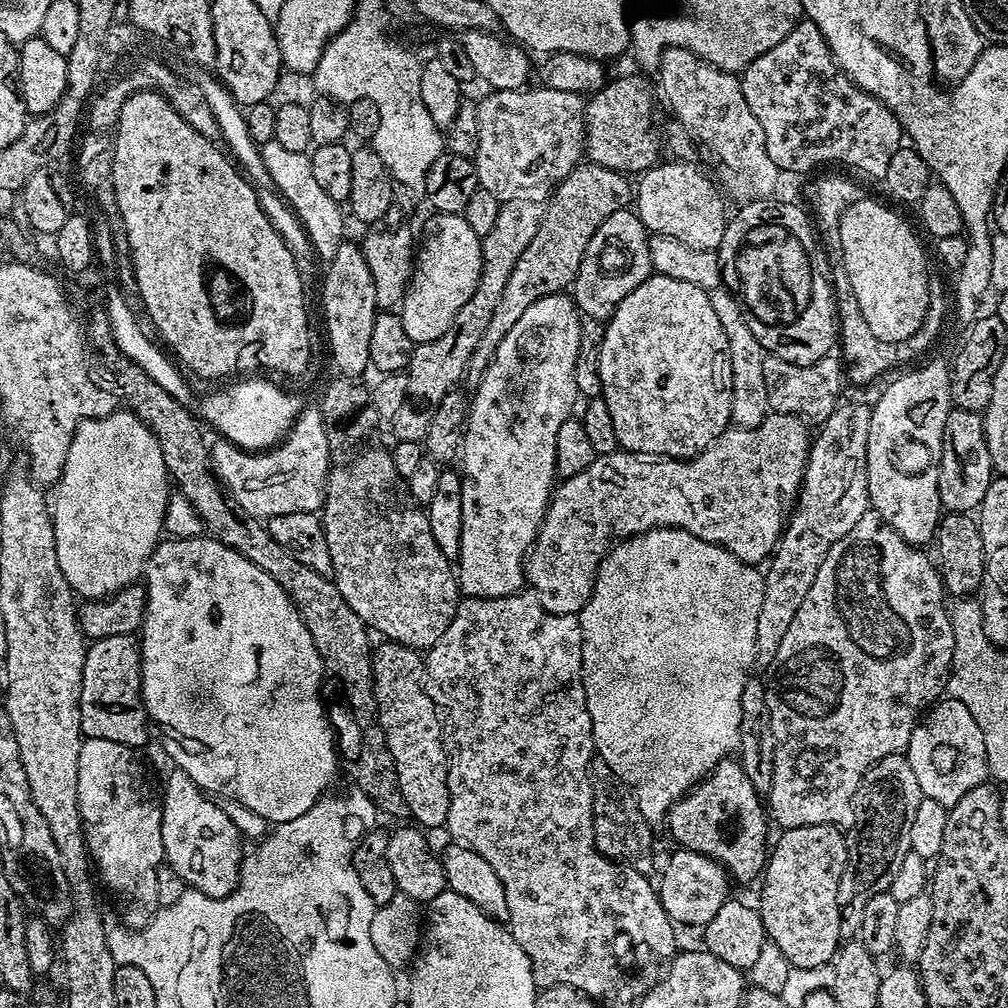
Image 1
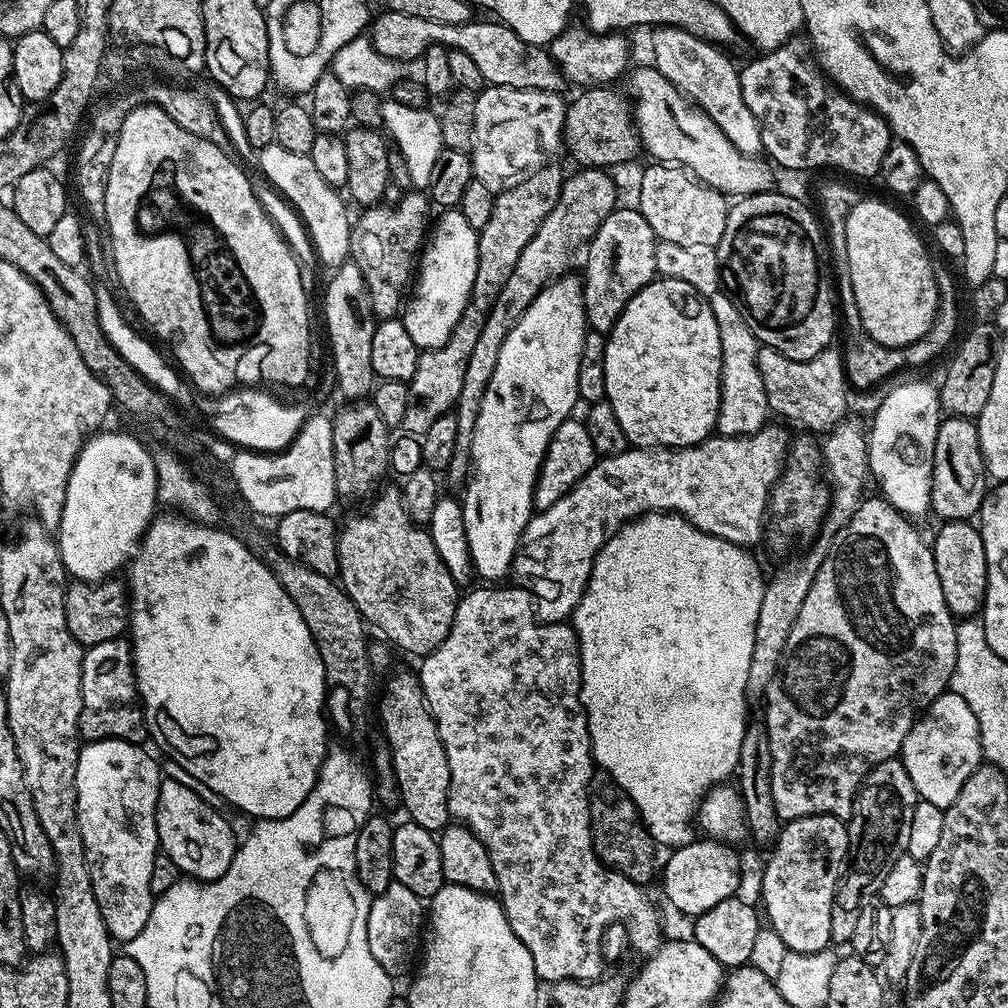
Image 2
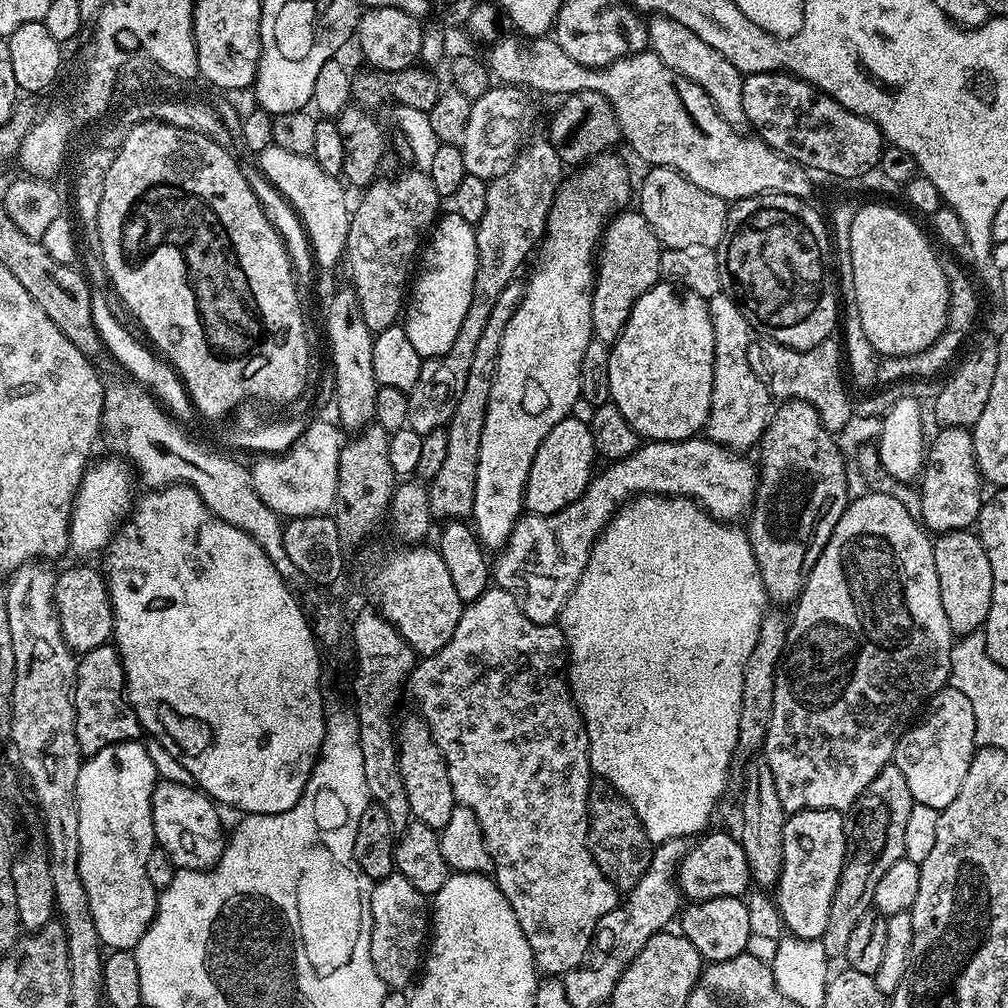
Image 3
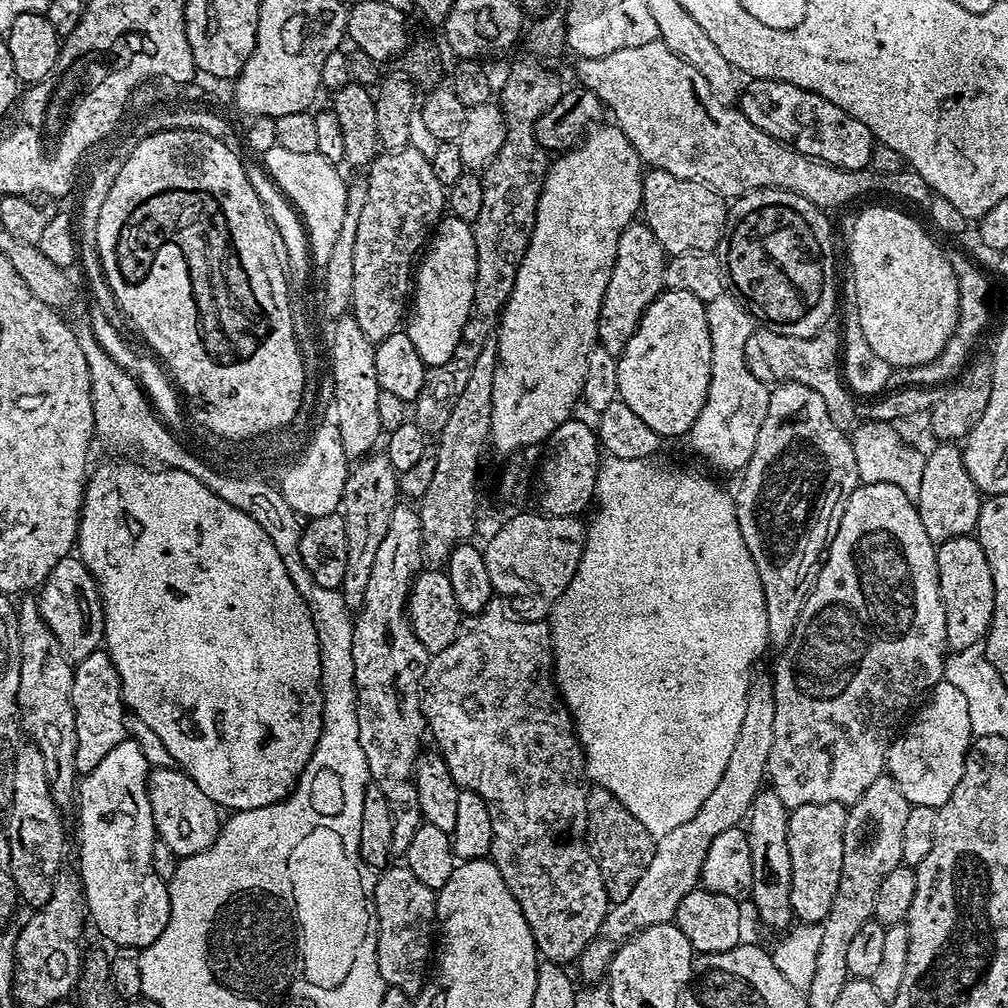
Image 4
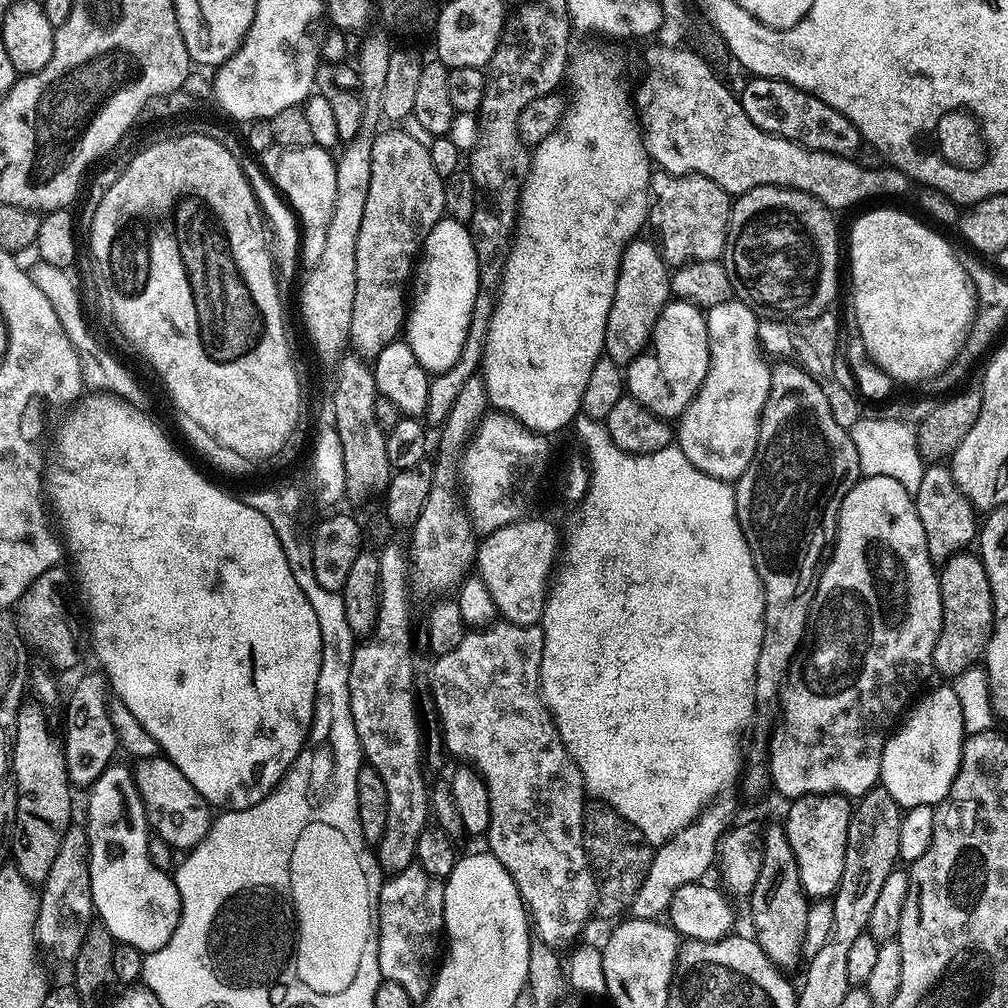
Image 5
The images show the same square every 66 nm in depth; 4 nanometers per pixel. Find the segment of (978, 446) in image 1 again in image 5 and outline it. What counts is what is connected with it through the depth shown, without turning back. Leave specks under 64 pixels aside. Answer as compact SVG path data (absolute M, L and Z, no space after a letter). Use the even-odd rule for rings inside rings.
M932 462L922 474L922 483L914 498L918 518L922 518L922 530L926 530L926 546L930 550L933 564L940 566L949 557L969 547L968 543L978 536L978 512L954 480L951 467L944 462ZM977 516L977 520L976 520Z

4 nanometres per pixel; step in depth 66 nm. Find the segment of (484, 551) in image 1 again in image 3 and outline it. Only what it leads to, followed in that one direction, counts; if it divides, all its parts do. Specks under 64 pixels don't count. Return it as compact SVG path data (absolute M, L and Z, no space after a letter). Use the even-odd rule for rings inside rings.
M605 154L588 161L579 169L577 176L569 175L560 185L556 192L556 197L552 202L552 208L548 211L548 226L544 234L542 243L538 248L538 257L540 261L536 264L536 269L532 272L532 277L526 280L524 284L524 297L514 310L514 318L506 326L506 334L502 334L502 350L498 354L498 366L496 367L496 381L492 384L490 390L490 406L486 410L486 426L482 426L482 446L478 450L478 474L474 482L474 506L470 517L474 525L477 540L488 550L499 550L503 548L504 543L510 538L512 527L522 515L524 506L524 487L526 478L530 474L530 462L534 462L534 454L538 454L538 446L558 422L562 422L573 411L572 408L580 400L580 371L582 370L582 354L586 354L586 346L594 338L592 335L592 319L590 318L590 306L592 305L592 291L596 285L596 264L594 261L598 256L598 245L603 237L604 229L607 228L609 221L625 207L628 200L628 168L619 160L616 154Z

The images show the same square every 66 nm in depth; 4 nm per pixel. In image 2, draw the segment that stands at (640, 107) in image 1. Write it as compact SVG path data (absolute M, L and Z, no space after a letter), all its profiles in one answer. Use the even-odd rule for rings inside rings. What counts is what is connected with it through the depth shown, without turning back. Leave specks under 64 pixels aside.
M616 86L585 87L576 101L567 105L563 147L580 168L612 170L615 164L624 164L641 151L640 135L636 132L634 108L629 97Z

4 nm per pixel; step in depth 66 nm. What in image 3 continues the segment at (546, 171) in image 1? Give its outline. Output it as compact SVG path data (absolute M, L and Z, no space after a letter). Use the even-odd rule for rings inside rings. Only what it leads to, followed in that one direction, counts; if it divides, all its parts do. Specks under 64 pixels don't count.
M492 86L483 96L473 101L465 137L461 144L463 162L469 176L489 181L512 168L521 144L520 130L528 112L527 93L516 86Z

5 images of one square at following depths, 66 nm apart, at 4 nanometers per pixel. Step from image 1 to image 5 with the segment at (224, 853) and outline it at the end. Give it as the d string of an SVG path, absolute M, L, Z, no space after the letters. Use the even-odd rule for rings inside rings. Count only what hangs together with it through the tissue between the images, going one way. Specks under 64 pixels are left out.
M163 754L137 759L134 775L148 827L154 830L155 835L162 837L174 850L191 850L198 842L202 842L202 838L212 827L213 813L208 801L202 798L202 794L198 794L196 785L186 778L186 774L182 774L182 770L173 760Z

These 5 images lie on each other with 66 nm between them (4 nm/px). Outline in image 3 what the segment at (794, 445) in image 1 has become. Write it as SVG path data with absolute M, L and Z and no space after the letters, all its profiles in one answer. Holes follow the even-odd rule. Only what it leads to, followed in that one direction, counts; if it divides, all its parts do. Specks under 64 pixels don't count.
M707 438L641 443L625 460L609 463L605 472L597 471L588 489L573 504L558 510L558 514L521 515L512 527L510 538L495 553L491 579L495 587L514 593L531 620L551 624L578 586L578 578L582 578L582 570L586 570L596 539L604 533L617 508L629 500L641 494L686 496L715 520L743 521L756 499L758 479L757 465L744 458Z

